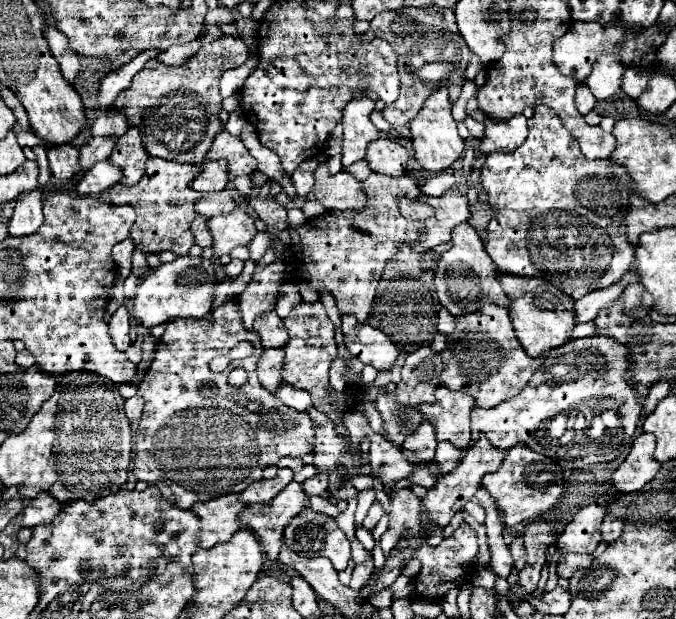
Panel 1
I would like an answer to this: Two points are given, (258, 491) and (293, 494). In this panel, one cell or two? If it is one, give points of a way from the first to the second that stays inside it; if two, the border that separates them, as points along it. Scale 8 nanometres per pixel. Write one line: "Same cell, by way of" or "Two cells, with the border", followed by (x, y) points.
Two cells, with the border (248, 505), (264, 504), (266, 501), (273, 500), (275, 496), (278, 496), (278, 493), (282, 492), (282, 489), (285, 489), (287, 484), (293, 481)

